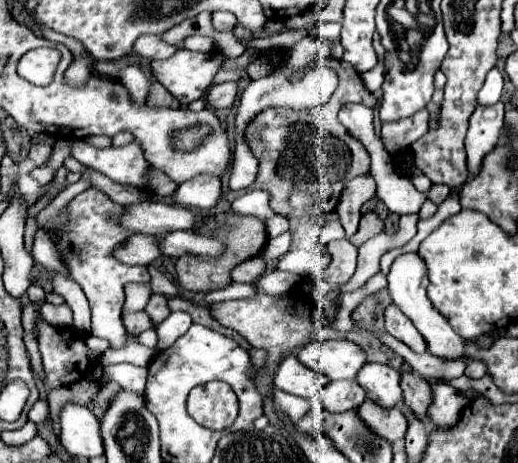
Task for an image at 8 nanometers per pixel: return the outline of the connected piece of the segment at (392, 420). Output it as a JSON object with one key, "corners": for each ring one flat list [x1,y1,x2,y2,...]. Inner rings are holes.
{"corners":[[366,399,358,409,356,409,358,417,366,423,366,427,376,433,378,437,394,443,404,439,406,429,408,429,408,419,406,415,394,407,394,409,386,409,386,407,378,407,374,401]]}

